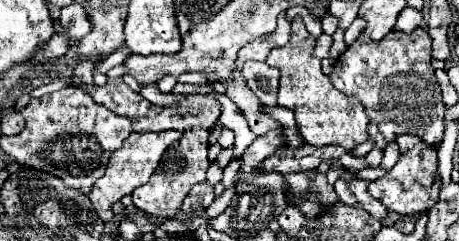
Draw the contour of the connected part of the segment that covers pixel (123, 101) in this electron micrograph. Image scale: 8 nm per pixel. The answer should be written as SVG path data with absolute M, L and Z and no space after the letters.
M121 78L109 80L105 86L95 86L89 94L109 110L115 110L117 114L123 112L125 116L129 116L135 132L183 130L181 140L177 140L175 144L171 144L171 148L167 148L151 180L133 192L133 204L145 214L151 214L157 218L173 218L181 210L183 198L187 196L191 186L205 180L205 172L211 164L207 158L207 148L209 148L207 138L209 138L209 130L213 128L213 124L221 114L221 104L209 94L189 94L189 96L183 96L173 106L155 106L147 102L139 92L131 90Z

